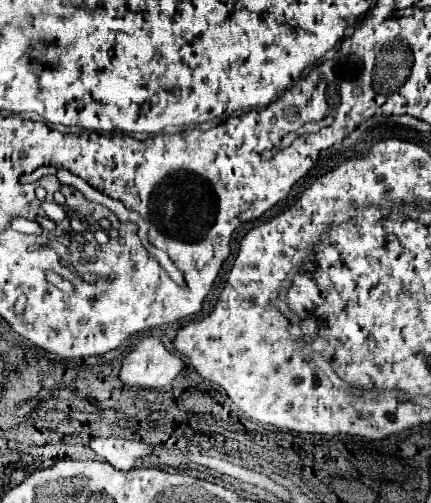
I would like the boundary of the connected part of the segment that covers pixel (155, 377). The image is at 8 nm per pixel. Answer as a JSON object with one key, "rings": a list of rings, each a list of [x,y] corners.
{"rings":[[[146,336],[122,360],[120,382],[136,390],[162,390],[182,372],[182,358],[168,350],[160,338]]]}

